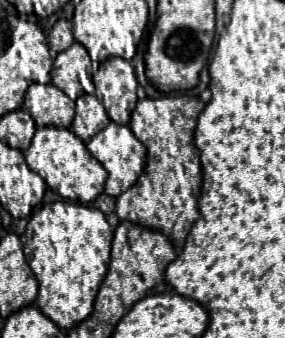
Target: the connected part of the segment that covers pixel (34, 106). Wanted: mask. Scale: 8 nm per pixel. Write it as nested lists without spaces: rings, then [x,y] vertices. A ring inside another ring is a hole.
[[[33,83],[26,91],[23,107],[35,119],[37,127],[69,127],[75,117],[75,101],[71,101],[53,83]]]

